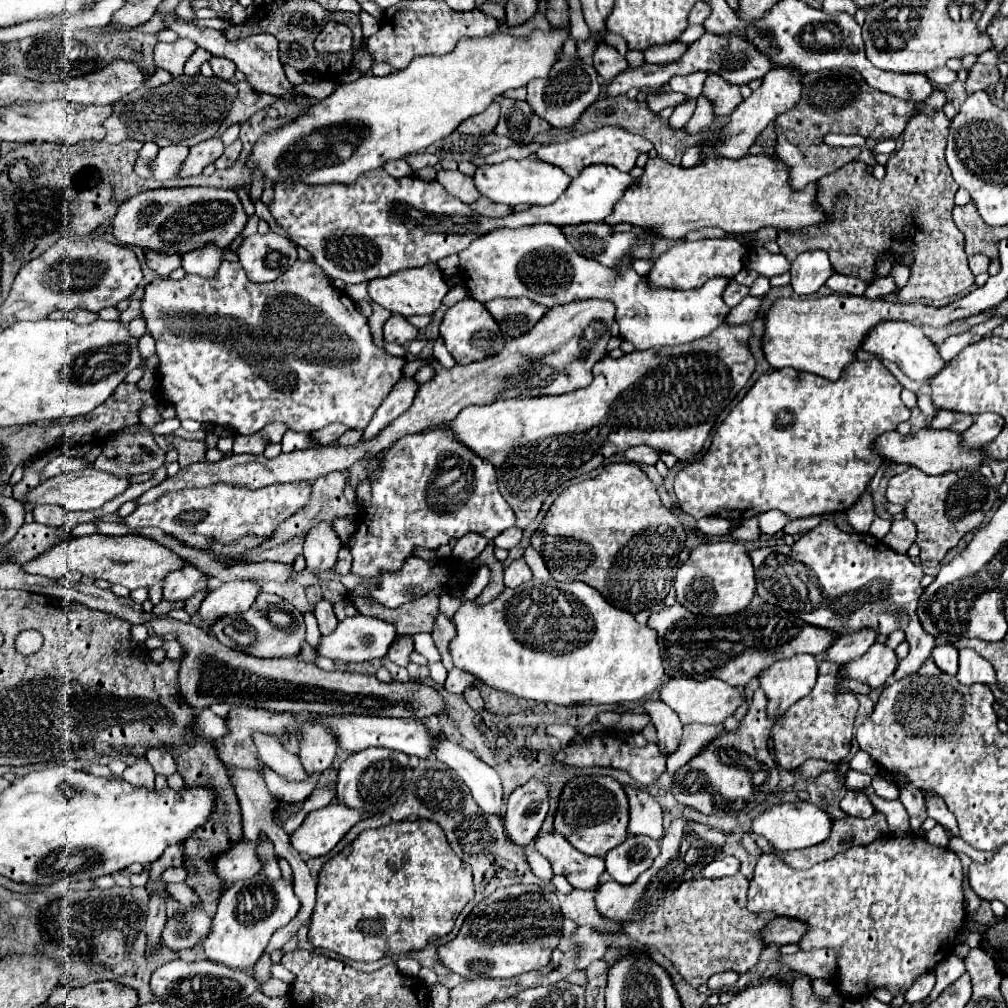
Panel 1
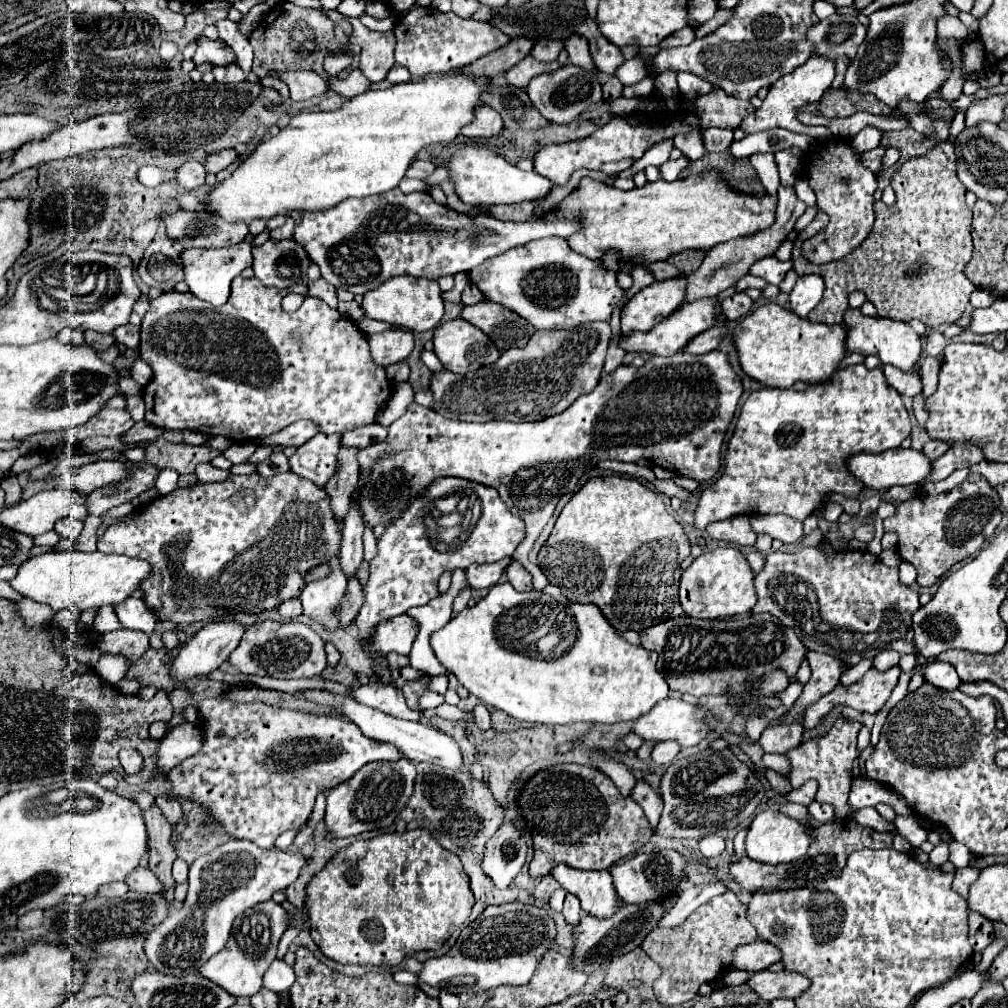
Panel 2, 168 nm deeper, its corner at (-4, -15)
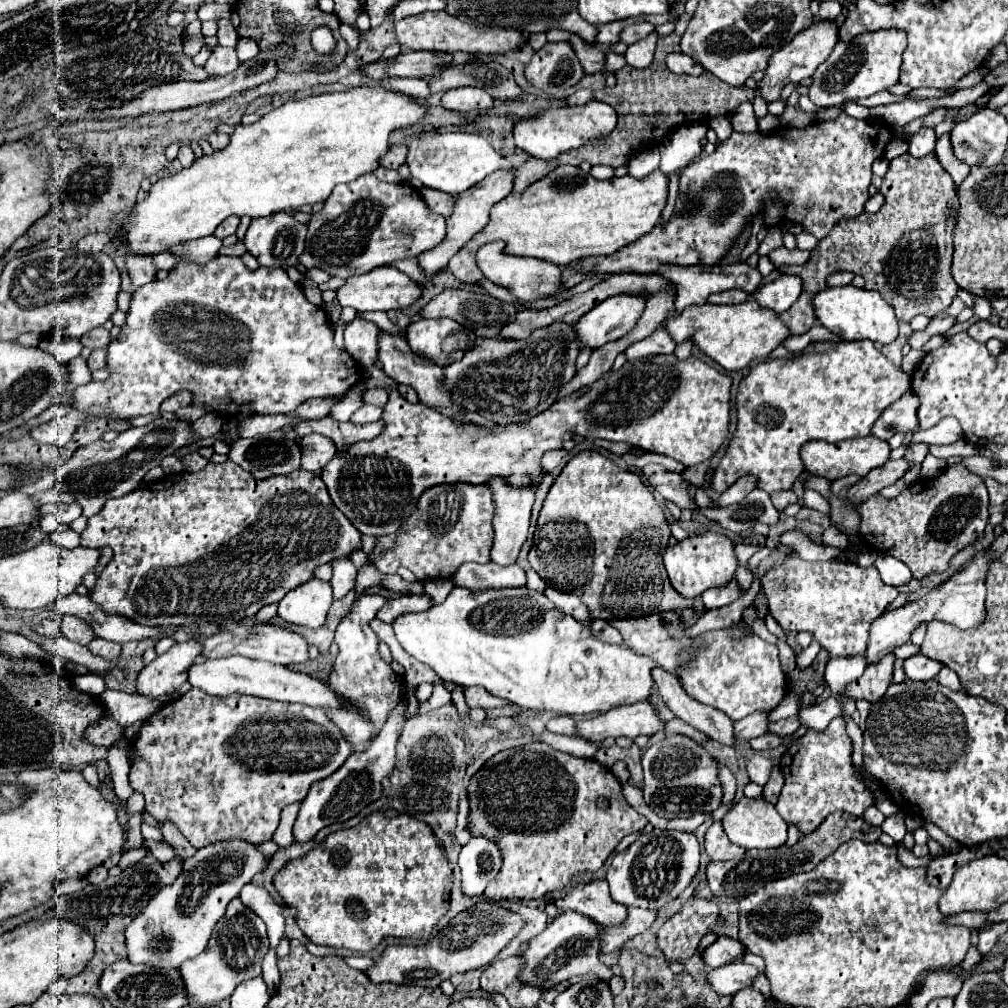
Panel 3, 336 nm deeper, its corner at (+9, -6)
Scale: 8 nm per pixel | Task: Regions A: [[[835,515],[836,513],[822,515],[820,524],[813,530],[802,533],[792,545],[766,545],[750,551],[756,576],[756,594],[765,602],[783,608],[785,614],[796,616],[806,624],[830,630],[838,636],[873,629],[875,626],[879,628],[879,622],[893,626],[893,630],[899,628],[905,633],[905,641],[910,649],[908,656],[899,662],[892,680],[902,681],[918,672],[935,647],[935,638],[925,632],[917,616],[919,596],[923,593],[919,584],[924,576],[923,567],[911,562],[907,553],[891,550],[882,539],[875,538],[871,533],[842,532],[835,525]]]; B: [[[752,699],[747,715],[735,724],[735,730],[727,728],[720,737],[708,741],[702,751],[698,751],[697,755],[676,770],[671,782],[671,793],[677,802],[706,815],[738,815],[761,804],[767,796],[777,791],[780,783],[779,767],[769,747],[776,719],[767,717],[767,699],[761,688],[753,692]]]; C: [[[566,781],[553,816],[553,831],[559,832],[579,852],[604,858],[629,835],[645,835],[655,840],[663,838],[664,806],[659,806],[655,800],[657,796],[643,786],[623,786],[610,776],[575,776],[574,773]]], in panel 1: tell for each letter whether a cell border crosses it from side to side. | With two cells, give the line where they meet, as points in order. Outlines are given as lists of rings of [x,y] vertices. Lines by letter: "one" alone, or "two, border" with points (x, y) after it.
A: one
B: one
C: two, border (624, 786), (629, 807), (627, 831), (630, 834)

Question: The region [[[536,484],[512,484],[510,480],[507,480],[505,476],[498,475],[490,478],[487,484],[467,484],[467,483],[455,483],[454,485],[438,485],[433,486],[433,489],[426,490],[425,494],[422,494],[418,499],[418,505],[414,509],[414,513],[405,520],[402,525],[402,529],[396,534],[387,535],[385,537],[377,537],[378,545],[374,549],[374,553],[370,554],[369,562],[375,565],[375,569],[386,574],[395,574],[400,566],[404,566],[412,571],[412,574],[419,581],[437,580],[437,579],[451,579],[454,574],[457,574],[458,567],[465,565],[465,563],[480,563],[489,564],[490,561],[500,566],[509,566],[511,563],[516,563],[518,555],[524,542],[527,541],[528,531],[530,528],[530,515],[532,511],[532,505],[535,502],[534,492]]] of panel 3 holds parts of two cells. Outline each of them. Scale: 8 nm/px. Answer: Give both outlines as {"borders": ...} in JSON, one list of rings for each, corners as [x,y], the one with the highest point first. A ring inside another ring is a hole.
{"borders":[[[[498,475],[490,478],[487,489],[491,492],[495,505],[493,518],[494,541],[491,551],[491,561],[500,566],[516,563],[524,542],[527,541],[530,528],[530,515],[535,502],[534,492],[536,484],[512,484],[505,476]]],[[[455,483],[426,490],[414,513],[396,534],[377,537],[378,545],[369,562],[375,569],[395,574],[400,566],[412,571],[419,581],[451,579],[465,563],[489,564],[494,541],[495,505],[487,484]]]]}

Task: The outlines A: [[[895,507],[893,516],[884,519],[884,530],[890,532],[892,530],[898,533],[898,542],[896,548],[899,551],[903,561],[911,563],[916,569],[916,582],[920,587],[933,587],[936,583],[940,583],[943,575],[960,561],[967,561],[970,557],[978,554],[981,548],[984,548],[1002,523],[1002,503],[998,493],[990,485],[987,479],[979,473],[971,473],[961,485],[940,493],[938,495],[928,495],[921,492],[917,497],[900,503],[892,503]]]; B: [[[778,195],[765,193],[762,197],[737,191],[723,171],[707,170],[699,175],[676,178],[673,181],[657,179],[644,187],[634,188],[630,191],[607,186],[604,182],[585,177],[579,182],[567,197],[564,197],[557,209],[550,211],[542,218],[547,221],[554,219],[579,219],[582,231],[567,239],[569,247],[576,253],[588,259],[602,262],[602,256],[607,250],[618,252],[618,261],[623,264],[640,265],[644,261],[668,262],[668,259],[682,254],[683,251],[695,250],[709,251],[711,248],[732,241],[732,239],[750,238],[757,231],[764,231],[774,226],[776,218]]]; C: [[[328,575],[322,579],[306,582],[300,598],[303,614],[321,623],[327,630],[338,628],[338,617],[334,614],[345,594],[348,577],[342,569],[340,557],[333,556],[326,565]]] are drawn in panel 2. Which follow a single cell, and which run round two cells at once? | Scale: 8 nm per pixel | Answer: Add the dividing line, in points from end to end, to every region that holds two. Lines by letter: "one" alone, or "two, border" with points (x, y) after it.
A: one
B: one
C: one

